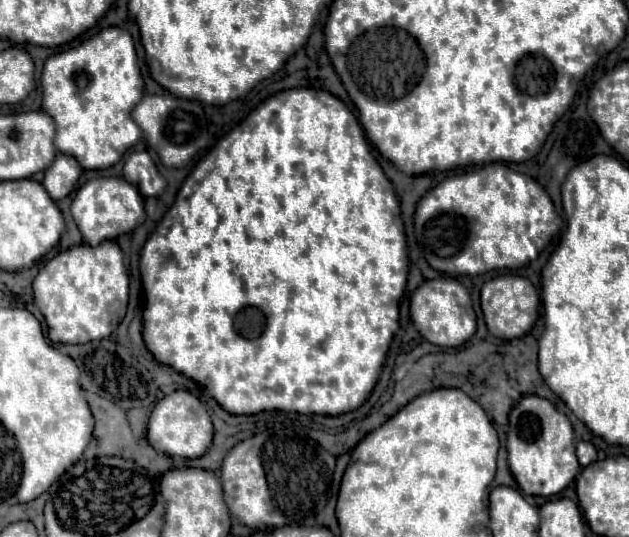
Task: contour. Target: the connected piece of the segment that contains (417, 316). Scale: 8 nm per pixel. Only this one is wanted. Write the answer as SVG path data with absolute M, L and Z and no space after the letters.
M451 277L425 281L411 297L411 319L415 329L429 341L441 347L459 347L475 333L475 311L467 289Z

